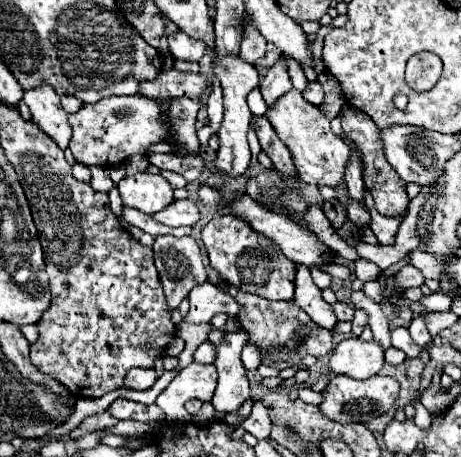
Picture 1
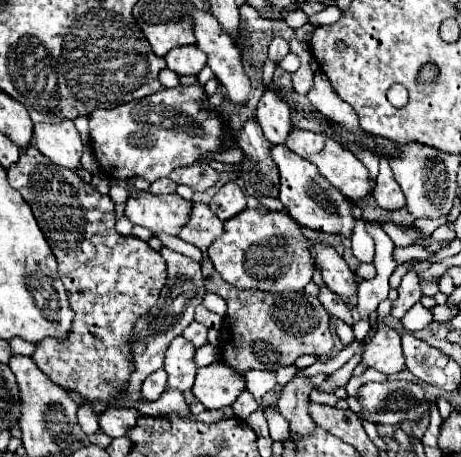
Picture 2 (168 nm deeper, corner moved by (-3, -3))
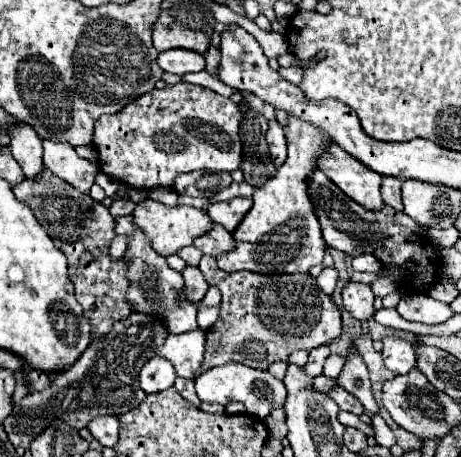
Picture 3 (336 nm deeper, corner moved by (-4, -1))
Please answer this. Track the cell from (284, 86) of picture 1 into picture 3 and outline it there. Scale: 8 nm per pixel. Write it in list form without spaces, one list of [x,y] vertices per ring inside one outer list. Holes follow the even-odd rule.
[[[270,120],[266,140],[270,146],[270,154],[268,154],[270,160],[274,162],[276,168],[282,166],[286,160],[286,138],[284,138],[284,128],[276,120]]]

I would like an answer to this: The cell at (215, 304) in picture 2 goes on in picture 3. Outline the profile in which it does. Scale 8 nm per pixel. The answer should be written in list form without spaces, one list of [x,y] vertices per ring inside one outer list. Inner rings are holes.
[[[200,306],[200,308],[198,308],[198,326],[200,326],[202,330],[210,328],[210,326],[218,320],[218,314],[220,314],[220,308]]]

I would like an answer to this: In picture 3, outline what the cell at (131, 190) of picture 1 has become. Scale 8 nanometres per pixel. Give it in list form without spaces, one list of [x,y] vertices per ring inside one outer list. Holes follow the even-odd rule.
[[[142,200],[136,206],[134,222],[150,238],[152,248],[164,258],[176,254],[180,248],[190,246],[196,236],[202,236],[204,232],[208,232],[212,228],[212,218],[204,210],[192,208],[192,206],[172,206],[170,208],[170,206],[164,206],[160,202],[154,202],[154,200]]]

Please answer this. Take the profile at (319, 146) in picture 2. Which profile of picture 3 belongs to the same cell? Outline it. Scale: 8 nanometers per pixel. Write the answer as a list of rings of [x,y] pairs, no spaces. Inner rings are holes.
[[[332,144],[328,152],[318,160],[318,168],[340,188],[348,198],[368,210],[380,210],[384,200],[380,196],[382,176],[368,170],[360,160],[344,152],[338,144]]]

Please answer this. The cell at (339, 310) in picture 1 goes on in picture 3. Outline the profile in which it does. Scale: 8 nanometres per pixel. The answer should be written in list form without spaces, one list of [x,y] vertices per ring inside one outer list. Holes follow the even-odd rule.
[[[334,266],[324,268],[324,270],[318,274],[316,282],[318,282],[318,286],[320,286],[326,294],[332,294],[334,288],[336,288],[336,282],[338,282],[338,270],[336,270]]]

